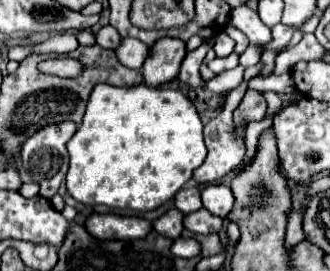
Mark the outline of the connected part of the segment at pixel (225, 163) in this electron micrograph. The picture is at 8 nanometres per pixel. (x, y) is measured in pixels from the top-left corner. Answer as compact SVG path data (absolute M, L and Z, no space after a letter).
M258 62L256 66L251 66L250 68L246 68L244 72L244 80L238 88L234 88L230 94L228 94L228 98L226 98L226 104L224 104L224 108L222 108L222 112L216 116L216 118L212 118L206 126L204 126L204 140L206 140L206 148L208 148L208 156L206 156L206 160L204 160L204 164L194 172L194 182L198 182L198 184L210 184L210 182L216 182L216 180L220 180L220 178L224 178L228 172L232 172L242 160L244 160L244 152L246 152L246 148L244 148L244 140L242 138L238 138L238 136L234 136L234 124L232 124L232 114L234 114L234 110L236 110L236 106L240 104L240 100L244 98L244 92L248 90L248 80L252 77L256 76L262 68L262 62Z

